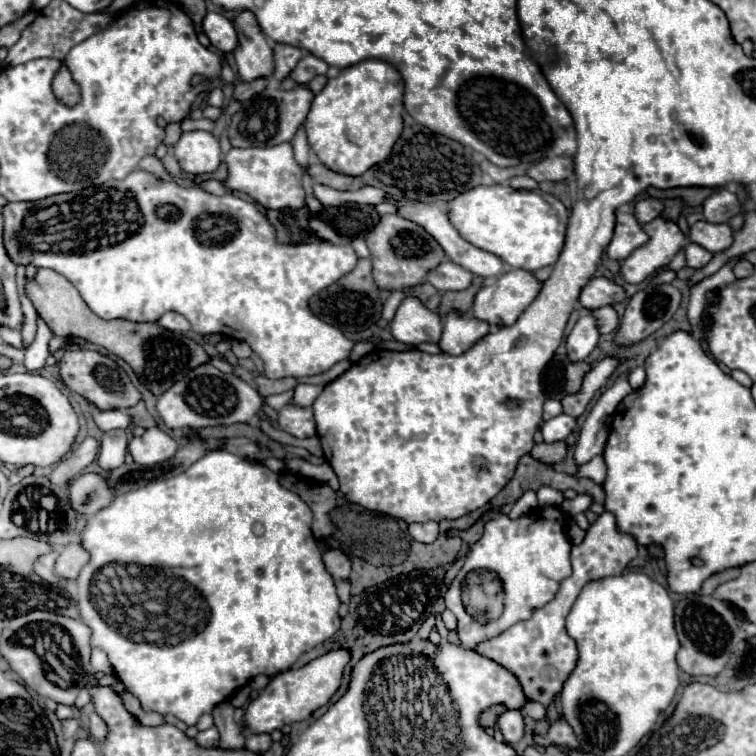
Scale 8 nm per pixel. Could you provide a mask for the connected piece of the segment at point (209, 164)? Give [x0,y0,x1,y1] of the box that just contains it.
[174,131,222,175]

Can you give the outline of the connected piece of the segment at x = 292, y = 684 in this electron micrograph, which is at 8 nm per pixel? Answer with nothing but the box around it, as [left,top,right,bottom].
[242,649,350,733]

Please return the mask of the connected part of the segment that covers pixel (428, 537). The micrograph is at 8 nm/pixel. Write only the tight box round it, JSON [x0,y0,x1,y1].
[408,521,438,543]

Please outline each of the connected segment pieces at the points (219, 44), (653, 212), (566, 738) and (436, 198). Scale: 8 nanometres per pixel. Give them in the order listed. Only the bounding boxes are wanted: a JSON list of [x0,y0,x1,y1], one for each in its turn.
[[202,13,238,53],[636,199,664,225],[544,717,580,749],[304,123,482,203]]

